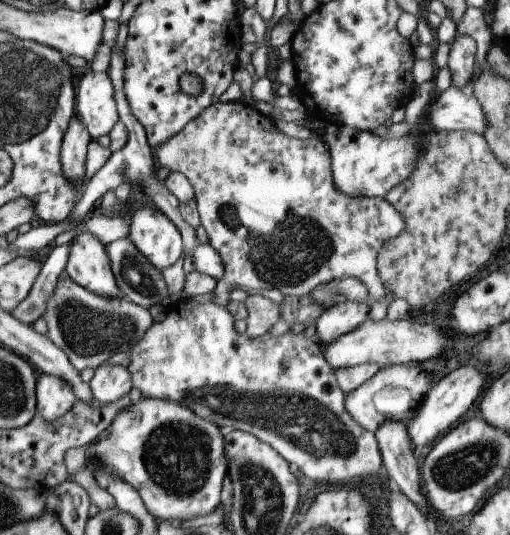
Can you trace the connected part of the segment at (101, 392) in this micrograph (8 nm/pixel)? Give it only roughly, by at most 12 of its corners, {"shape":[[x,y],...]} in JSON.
{"shape":[[102,363],[87,382],[92,397],[109,403],[127,394],[126,366]]}

